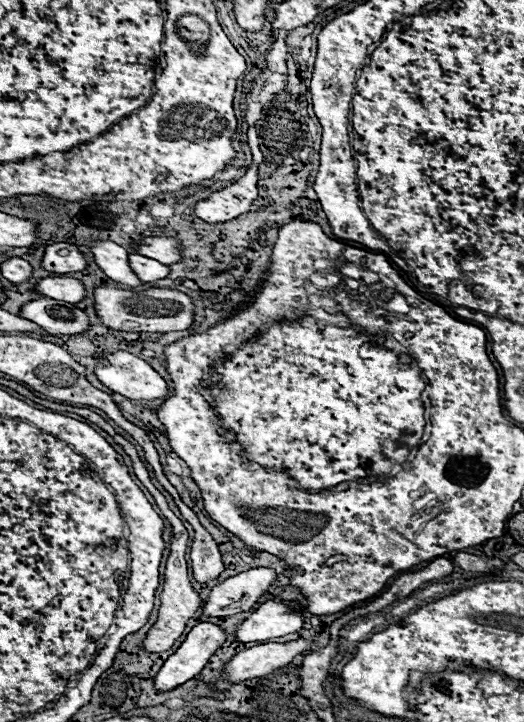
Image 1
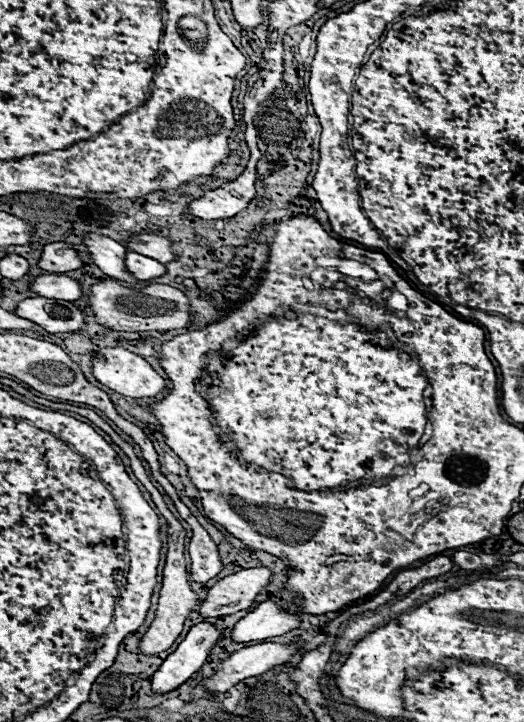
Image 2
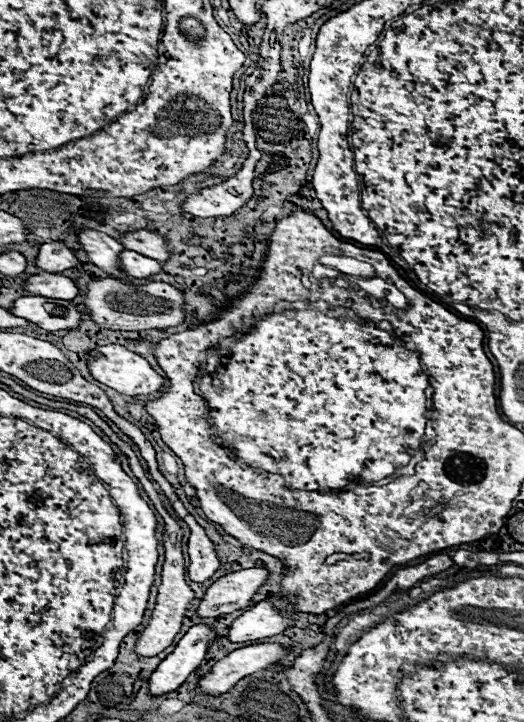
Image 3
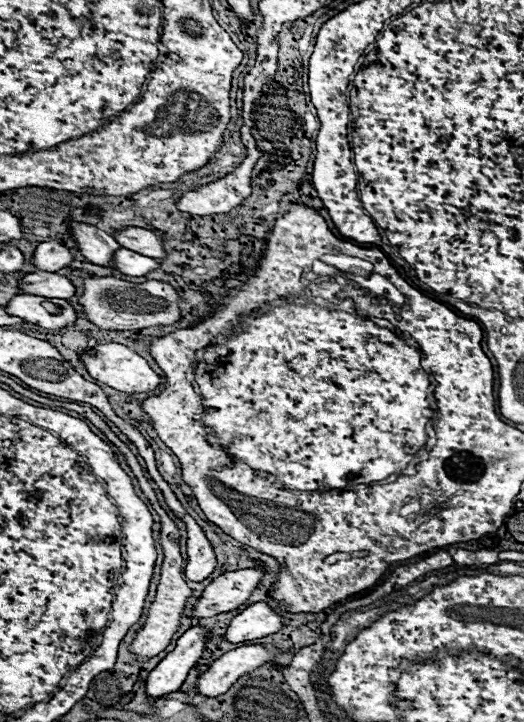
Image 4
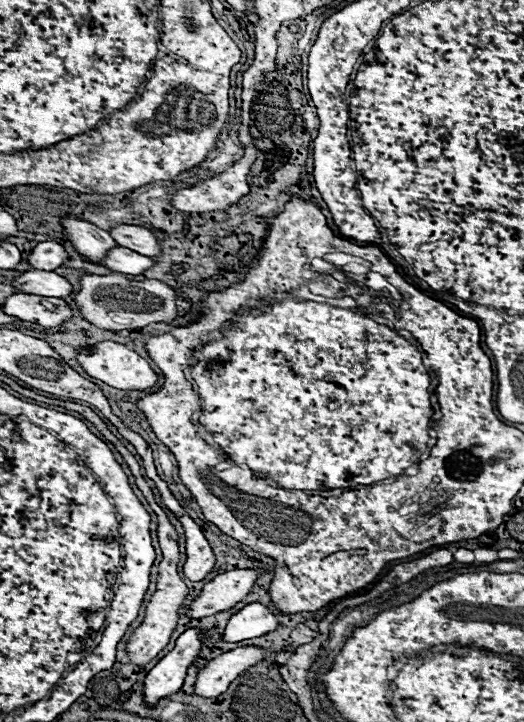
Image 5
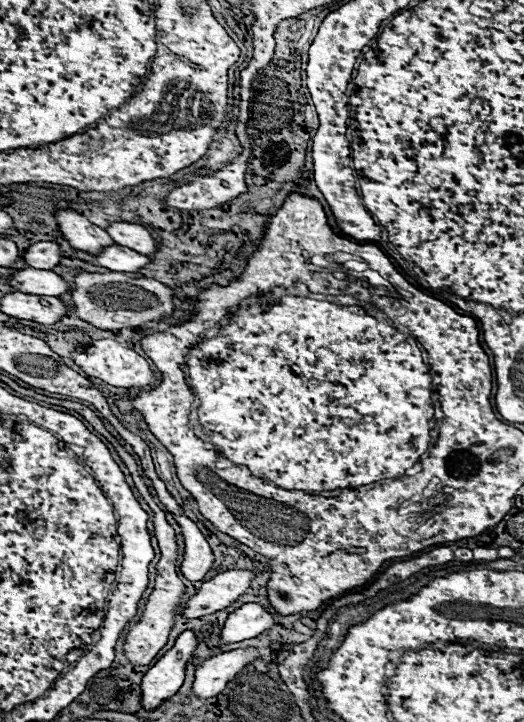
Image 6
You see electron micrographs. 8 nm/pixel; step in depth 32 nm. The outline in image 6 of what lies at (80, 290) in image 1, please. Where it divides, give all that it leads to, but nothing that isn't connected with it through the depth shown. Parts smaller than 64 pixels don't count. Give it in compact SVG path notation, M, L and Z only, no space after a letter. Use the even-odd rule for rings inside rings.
M22 268L14 270L8 284L16 292L24 294L40 294L40 296L60 296L68 292L68 284L54 274L52 270L36 270L36 268Z

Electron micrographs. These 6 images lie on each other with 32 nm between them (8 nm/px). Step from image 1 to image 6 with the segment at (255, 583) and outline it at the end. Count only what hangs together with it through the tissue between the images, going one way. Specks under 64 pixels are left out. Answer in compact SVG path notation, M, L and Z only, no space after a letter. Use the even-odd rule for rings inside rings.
M226 570L212 580L204 582L202 588L190 596L182 608L184 618L200 618L228 608L236 598L240 598L250 586L254 572L248 570Z

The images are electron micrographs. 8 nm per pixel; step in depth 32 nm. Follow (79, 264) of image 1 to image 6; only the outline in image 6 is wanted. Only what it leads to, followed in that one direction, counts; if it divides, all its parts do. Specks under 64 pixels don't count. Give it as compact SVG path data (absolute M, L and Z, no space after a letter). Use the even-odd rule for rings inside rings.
M36 242L24 250L22 258L32 268L52 270L60 262L62 254L60 254L60 248L56 242Z

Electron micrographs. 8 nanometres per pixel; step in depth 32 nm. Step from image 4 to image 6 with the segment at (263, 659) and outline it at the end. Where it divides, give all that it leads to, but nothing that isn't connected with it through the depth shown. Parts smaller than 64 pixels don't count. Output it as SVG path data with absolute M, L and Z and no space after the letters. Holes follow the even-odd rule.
M256 648L246 650L232 650L232 652L220 652L196 666L192 692L198 698L212 698L218 696L230 678L234 678L246 664L254 662L258 658Z

